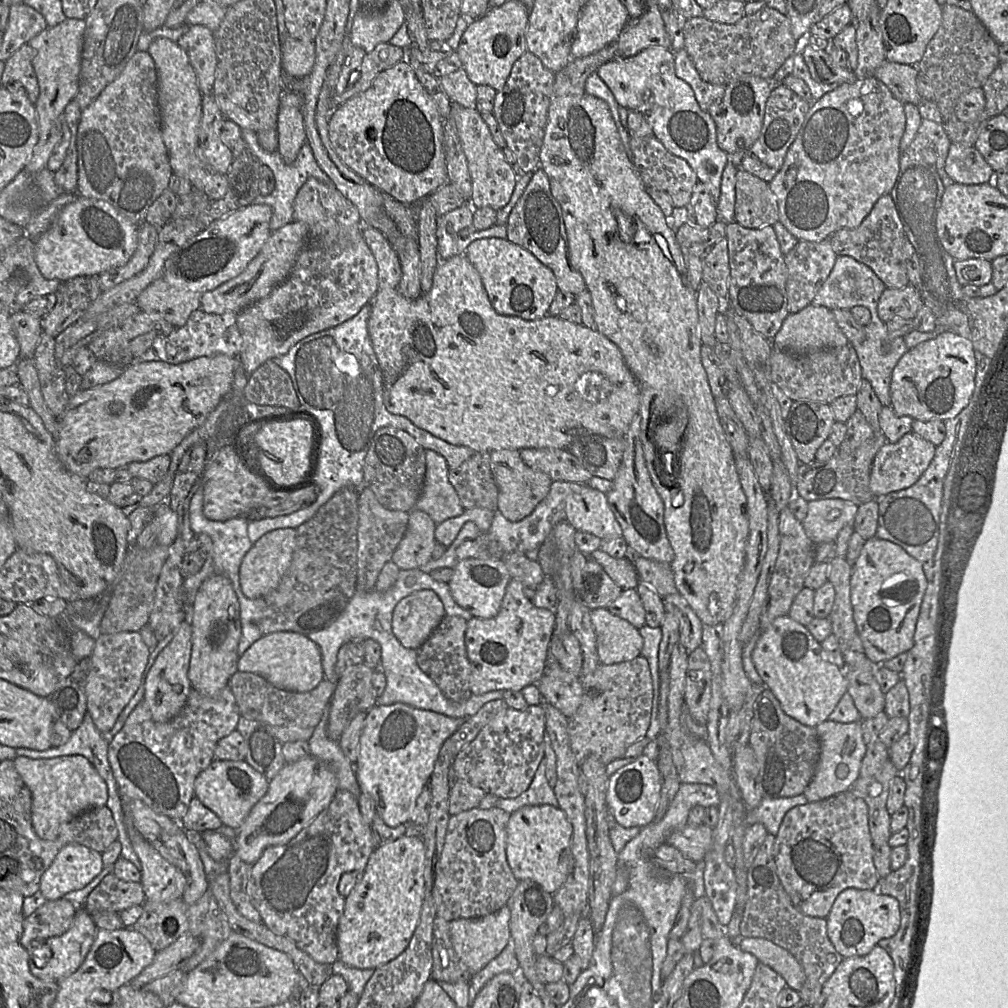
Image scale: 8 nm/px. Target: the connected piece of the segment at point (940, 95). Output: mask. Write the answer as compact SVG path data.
M955 5L942 6L941 25L916 68L919 74L929 79L944 122L957 121L955 108L959 98L971 89L981 88L998 67L999 48L1000 45L971 10Z

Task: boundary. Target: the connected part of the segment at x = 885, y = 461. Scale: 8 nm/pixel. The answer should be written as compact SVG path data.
M909 432L894 443L887 443L877 452L870 471L870 490L876 496L885 496L912 486L924 473L934 457L936 446L919 435Z

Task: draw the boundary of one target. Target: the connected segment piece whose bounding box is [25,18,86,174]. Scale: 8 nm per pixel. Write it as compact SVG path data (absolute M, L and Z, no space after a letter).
M65 18L60 24L48 27L28 42L34 50L33 68L39 85L39 96L34 104L38 125L38 142L25 170L37 173L47 167L48 160L62 139L61 118L65 107L79 89L81 54L85 32L85 19Z

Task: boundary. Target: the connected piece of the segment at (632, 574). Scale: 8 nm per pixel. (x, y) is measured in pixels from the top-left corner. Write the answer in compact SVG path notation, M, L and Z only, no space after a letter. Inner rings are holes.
M600 549L592 552L590 557L595 559L623 590L637 587L638 574L634 564L627 557L613 558Z

